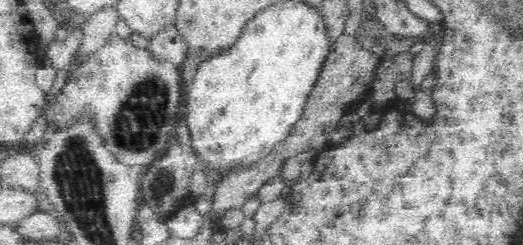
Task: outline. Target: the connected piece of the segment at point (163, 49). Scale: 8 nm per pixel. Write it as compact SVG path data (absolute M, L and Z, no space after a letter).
M173 24L166 25L154 38L151 38L148 50L156 61L171 62L177 67L182 65L189 53L184 37Z

